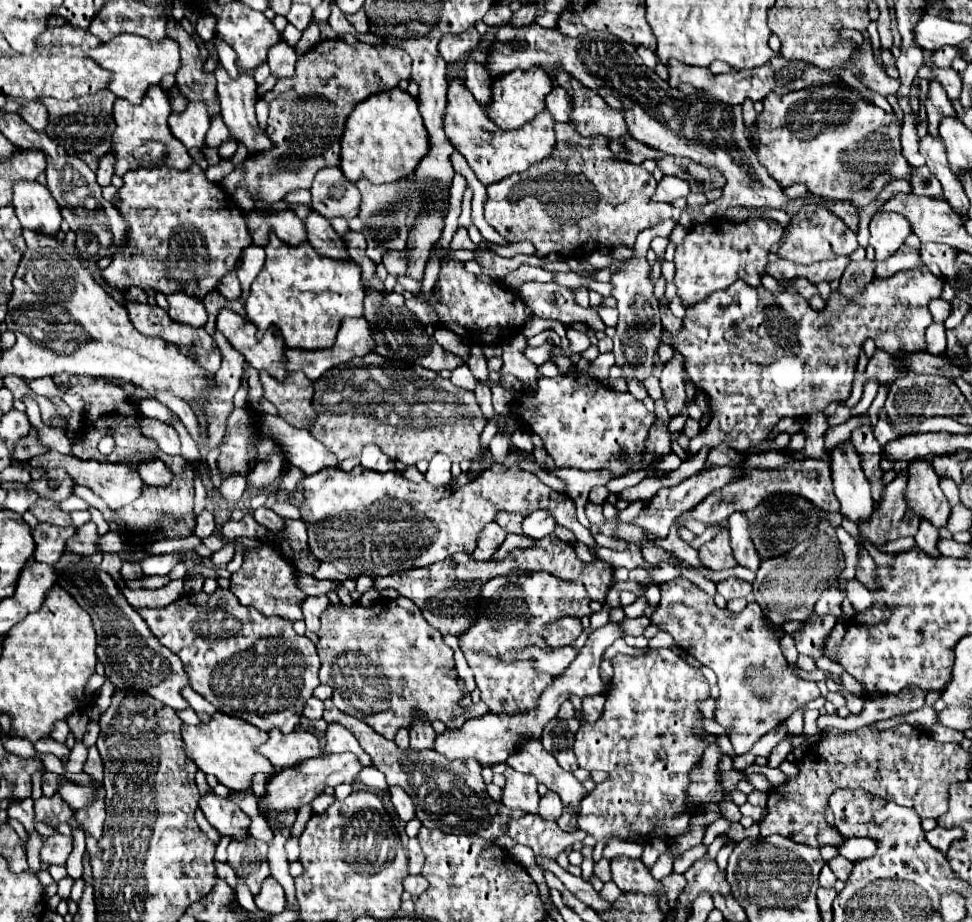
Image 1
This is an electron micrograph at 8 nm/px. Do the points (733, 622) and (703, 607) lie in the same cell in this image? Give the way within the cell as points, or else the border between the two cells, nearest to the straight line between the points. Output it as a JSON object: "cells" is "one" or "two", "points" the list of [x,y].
{"cells":"one","points":[[718,614]]}

